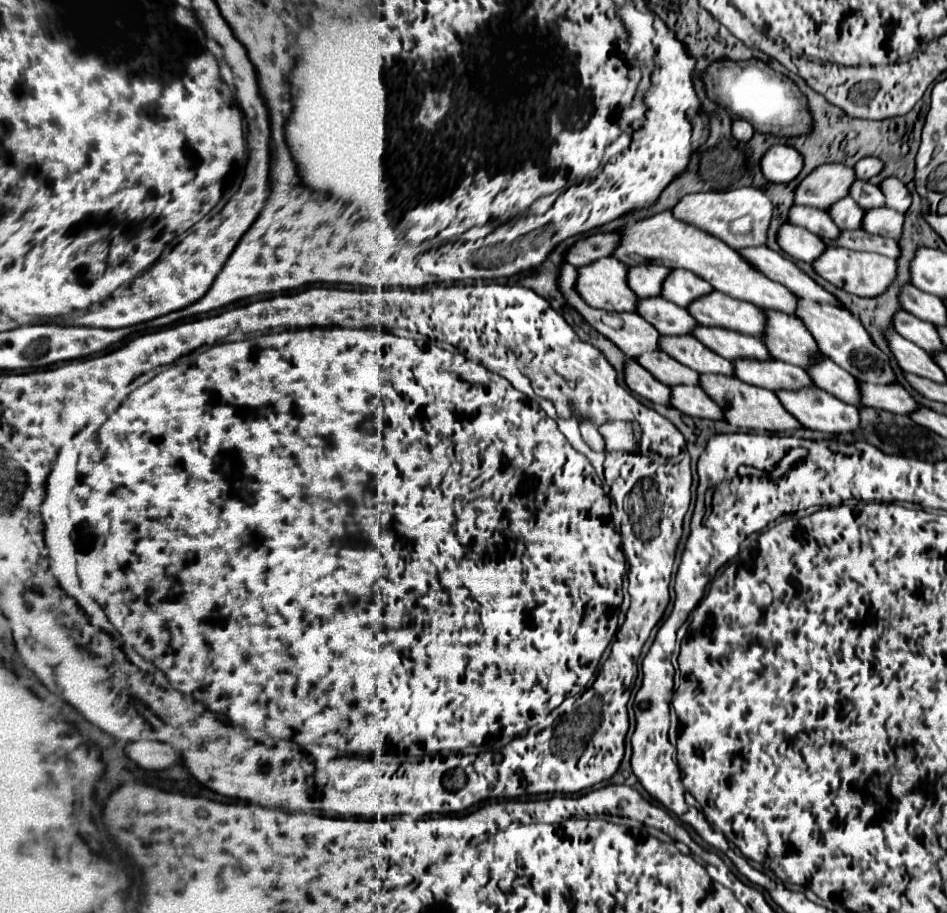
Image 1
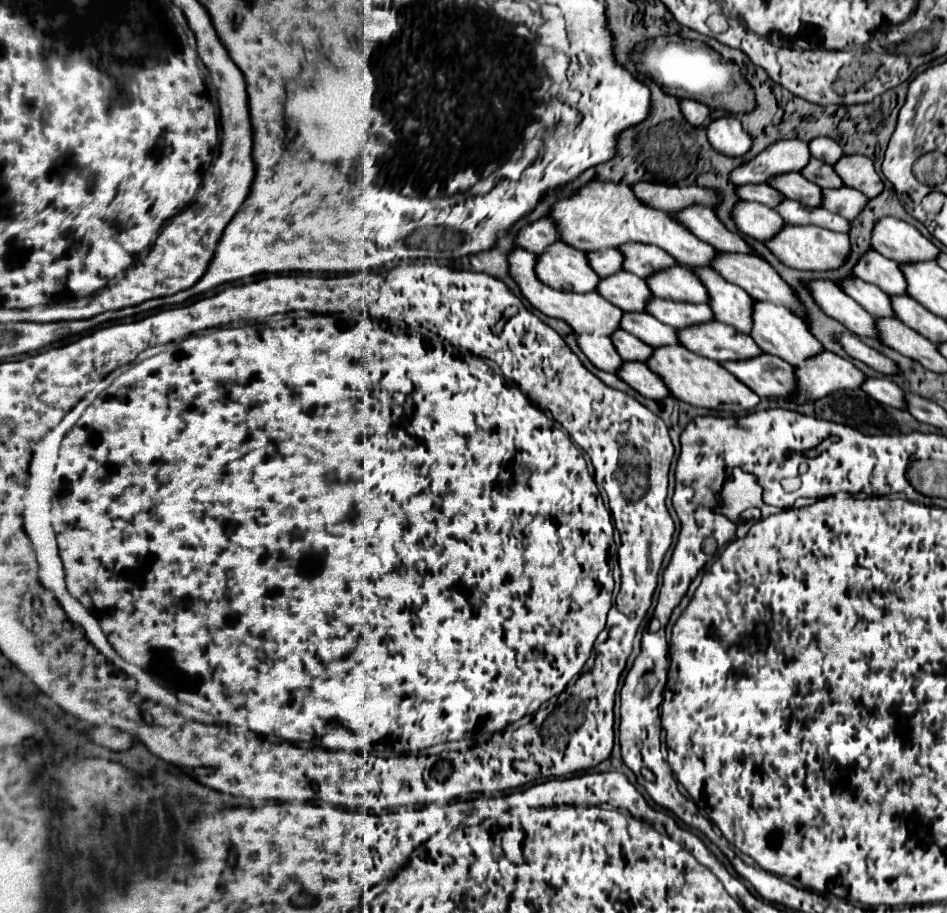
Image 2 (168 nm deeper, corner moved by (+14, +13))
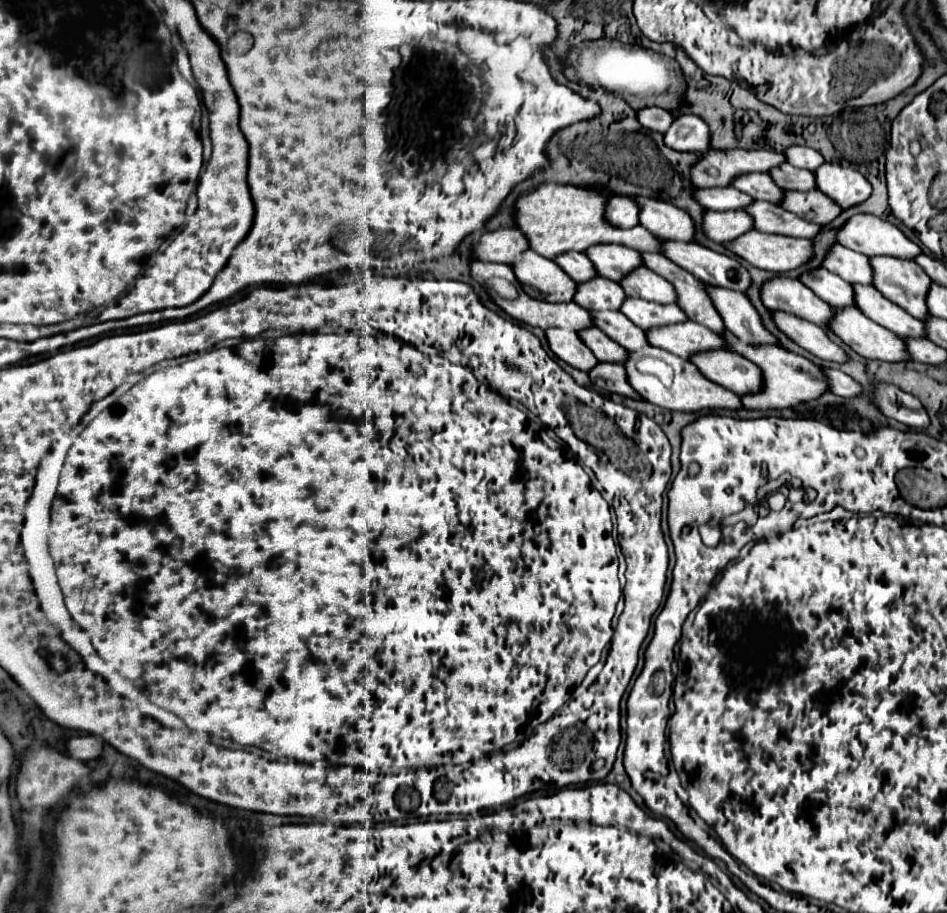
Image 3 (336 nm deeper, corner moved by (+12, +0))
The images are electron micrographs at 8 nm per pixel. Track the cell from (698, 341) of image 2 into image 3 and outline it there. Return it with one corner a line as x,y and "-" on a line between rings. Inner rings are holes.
682,321
680,325
662,325
646,329
646,339
652,347
666,349
678,357
688,359
692,353
704,349
726,349
724,339
694,321

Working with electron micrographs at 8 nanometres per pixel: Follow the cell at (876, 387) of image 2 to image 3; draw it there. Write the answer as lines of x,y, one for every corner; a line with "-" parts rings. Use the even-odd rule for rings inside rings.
822,367
822,373
826,377
828,383
828,391
840,397
854,397
854,395
862,395
862,387
850,379
846,373
842,373
840,369
830,369
830,367

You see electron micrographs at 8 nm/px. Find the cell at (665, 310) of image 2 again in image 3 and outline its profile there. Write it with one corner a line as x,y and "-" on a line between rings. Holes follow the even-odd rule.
634,297
624,299
620,313
624,313
640,329
650,329
650,327
658,327
658,325
672,325
672,323
686,321
682,309
676,307
674,303
660,305
660,303
652,303
652,301
644,301
644,299
634,299

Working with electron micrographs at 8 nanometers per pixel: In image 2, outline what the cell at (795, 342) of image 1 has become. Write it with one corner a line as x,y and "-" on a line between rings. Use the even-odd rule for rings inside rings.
696,272
702,276
706,288
710,288
710,296
714,296
714,316
718,322
724,322
736,328
742,334
750,334
754,326
754,298
740,286
728,282
718,272

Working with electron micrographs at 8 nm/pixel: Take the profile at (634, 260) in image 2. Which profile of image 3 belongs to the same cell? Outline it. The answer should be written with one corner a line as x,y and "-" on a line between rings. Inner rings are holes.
592,245
584,251
584,255
592,261
600,277
608,277
612,281
620,281
624,273
642,265
638,251
628,249
624,245

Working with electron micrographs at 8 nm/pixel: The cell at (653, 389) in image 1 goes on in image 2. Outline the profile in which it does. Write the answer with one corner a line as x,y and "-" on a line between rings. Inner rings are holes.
576,334
576,340
582,348
582,352
590,358
590,362
610,374
616,374
622,368
622,358
614,350
614,344
606,336
586,336
586,334

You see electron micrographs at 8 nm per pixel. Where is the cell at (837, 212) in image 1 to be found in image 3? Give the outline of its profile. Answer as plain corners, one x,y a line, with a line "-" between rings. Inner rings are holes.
744,173
730,181
730,187
750,195
752,199
762,199
770,203
780,203
782,189
774,185
772,179
766,177
766,173

